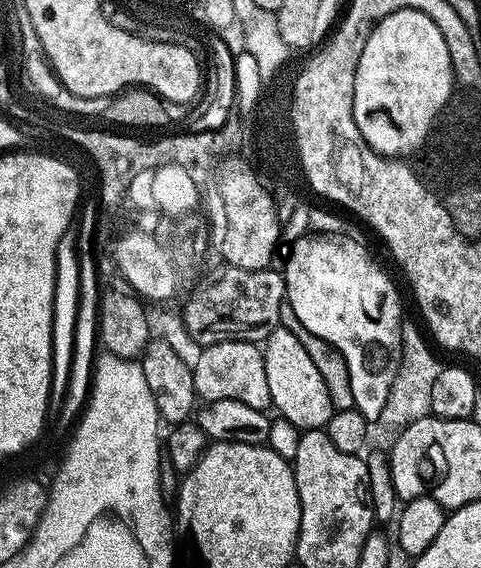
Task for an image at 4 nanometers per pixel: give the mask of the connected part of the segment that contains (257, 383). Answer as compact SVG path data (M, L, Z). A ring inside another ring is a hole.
M218 342L202 347L201 356L193 370L195 393L204 403L213 400L241 400L249 408L264 412L272 409L269 380L265 376L262 349L253 342Z

